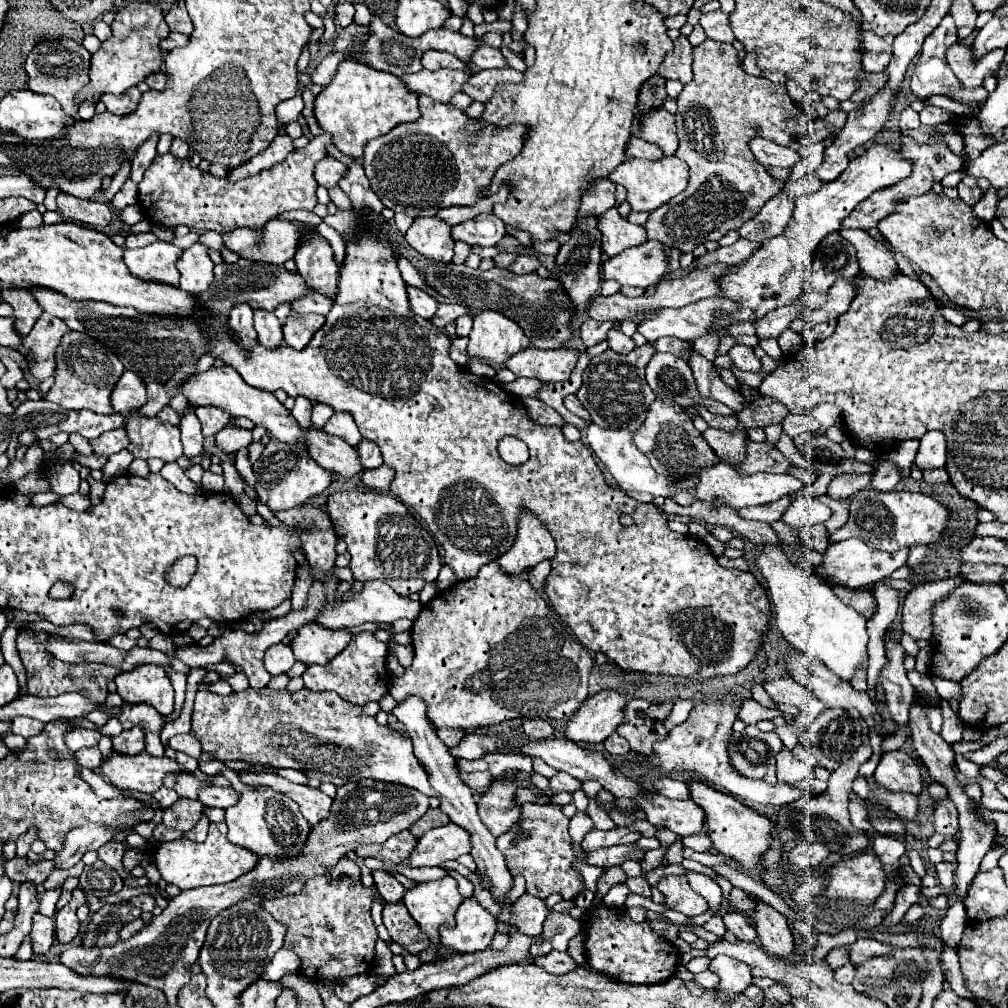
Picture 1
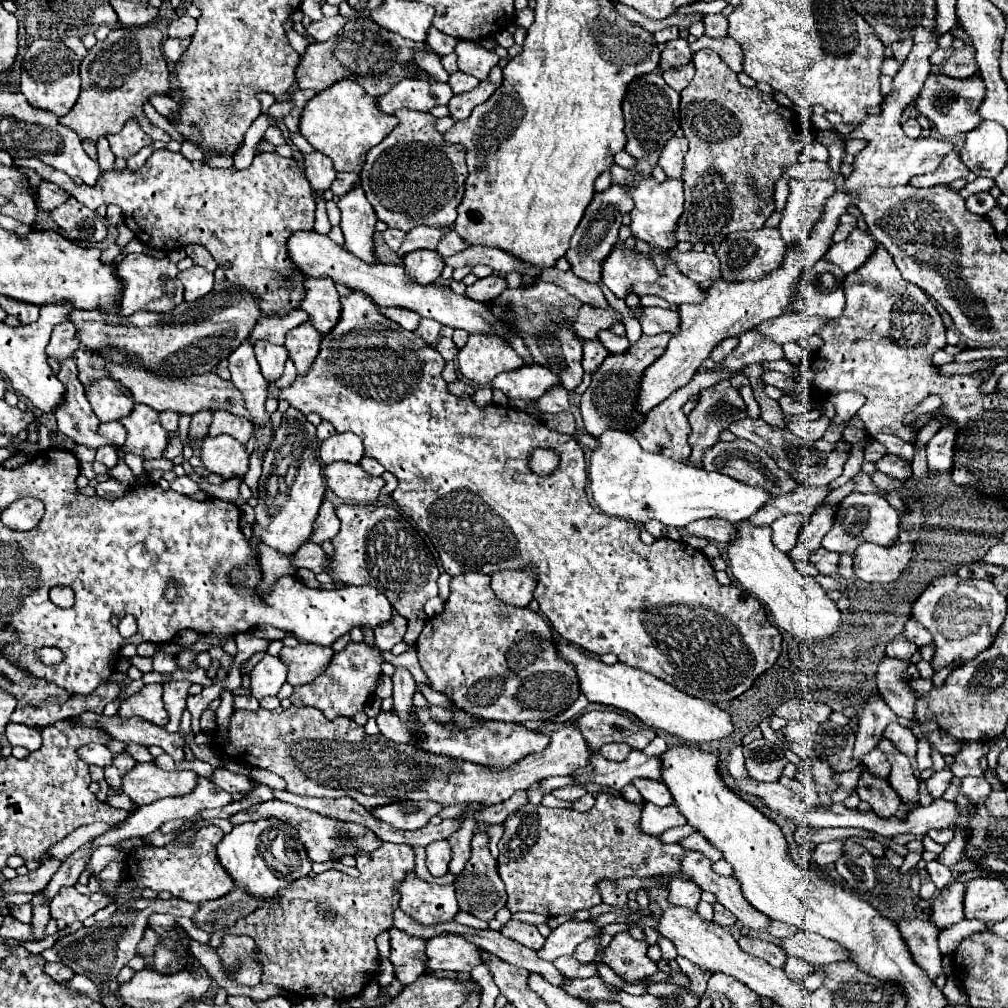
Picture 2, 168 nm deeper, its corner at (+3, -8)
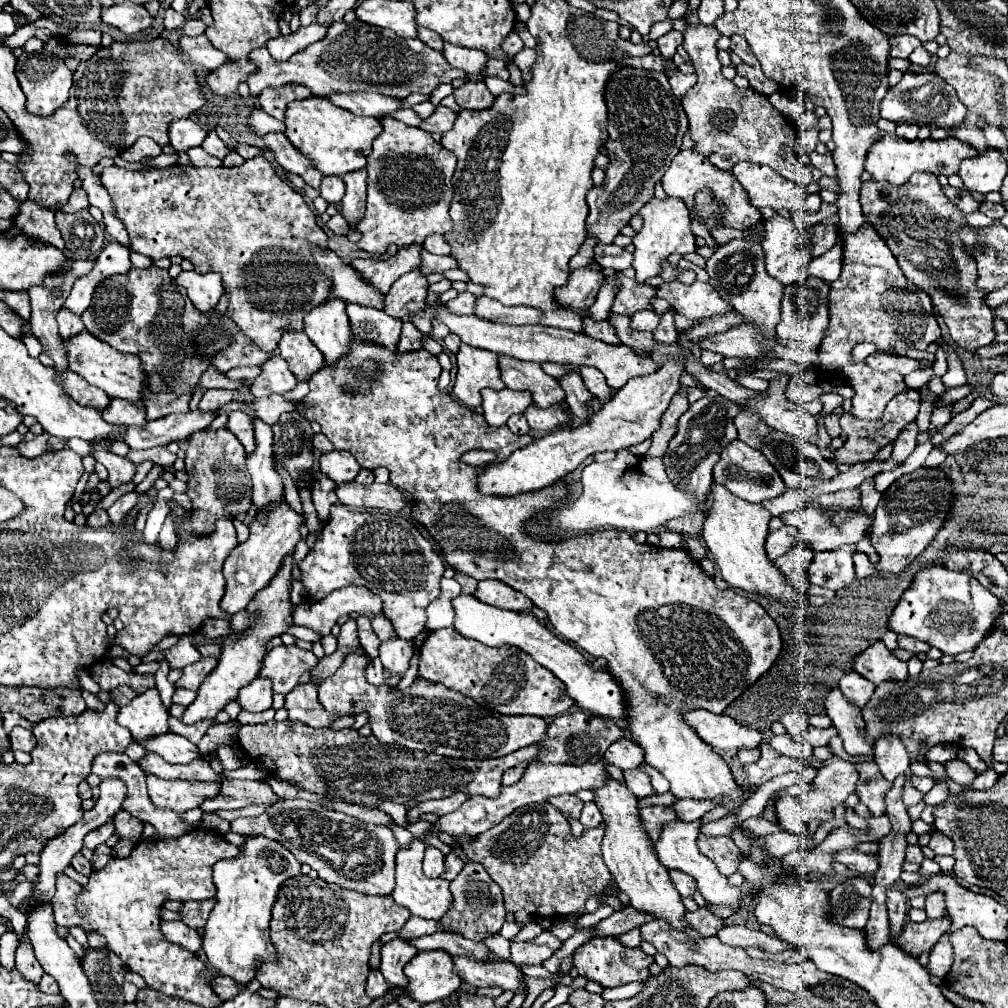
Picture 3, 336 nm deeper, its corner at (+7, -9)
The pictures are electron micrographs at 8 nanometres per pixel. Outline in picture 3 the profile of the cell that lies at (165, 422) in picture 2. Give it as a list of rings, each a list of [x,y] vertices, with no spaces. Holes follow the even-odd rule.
[[[132,268],[126,274],[118,274],[118,276],[110,276],[104,282],[100,282],[96,286],[92,304],[84,310],[84,314],[80,316],[86,330],[94,336],[98,336],[100,340],[112,344],[116,350],[120,352],[130,352],[130,354],[140,354],[140,360],[144,364],[144,372],[148,374],[148,386],[144,388],[144,406],[146,406],[146,416],[148,420],[160,420],[168,414],[178,414],[178,412],[188,412],[188,402],[190,402],[190,394],[194,384],[198,384],[200,374],[208,368],[210,362],[200,360],[194,352],[194,334],[196,330],[200,330],[208,320],[206,314],[196,310],[190,302],[190,298],[186,296],[184,288],[180,288],[176,284],[176,280],[168,274],[166,268]]]

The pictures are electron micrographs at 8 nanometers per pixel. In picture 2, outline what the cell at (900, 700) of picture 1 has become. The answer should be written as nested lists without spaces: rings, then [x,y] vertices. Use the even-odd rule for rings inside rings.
[[[888,725],[886,731],[884,731],[884,739],[892,741],[894,747],[900,753],[904,753],[910,761],[914,761],[914,757],[916,757],[916,743],[918,741],[916,741],[916,737],[912,735],[910,729],[906,729],[902,725]]]

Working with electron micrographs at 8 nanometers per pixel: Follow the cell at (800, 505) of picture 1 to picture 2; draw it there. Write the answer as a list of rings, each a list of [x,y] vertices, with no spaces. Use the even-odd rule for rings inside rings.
[[[784,515],[776,519],[772,527],[772,543],[782,551],[788,553],[796,545],[796,539],[800,535],[800,527],[804,527],[806,517],[802,515]]]

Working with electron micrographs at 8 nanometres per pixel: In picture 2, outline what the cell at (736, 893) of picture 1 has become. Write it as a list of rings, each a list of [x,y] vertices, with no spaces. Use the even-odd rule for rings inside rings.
[[[714,903],[712,907],[714,907],[714,919],[712,919],[714,923],[718,923],[722,927],[728,927],[728,925],[736,923],[736,917],[730,911],[726,911],[724,907],[720,907],[720,903]]]

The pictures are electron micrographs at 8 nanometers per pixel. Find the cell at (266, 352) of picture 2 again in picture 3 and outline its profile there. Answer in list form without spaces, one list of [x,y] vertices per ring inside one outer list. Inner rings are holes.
[[[276,354],[262,364],[262,372],[252,382],[252,394],[256,398],[262,398],[270,394],[282,394],[286,390],[292,390],[294,386],[296,386],[296,378],[288,370],[286,360],[282,360]]]

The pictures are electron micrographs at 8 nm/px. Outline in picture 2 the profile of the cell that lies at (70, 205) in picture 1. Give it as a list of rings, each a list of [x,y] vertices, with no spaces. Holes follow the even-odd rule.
[[[74,197],[68,199],[64,207],[56,207],[56,211],[50,215],[58,223],[64,237],[80,247],[92,247],[94,243],[100,243],[108,233],[102,217],[78,203]]]

